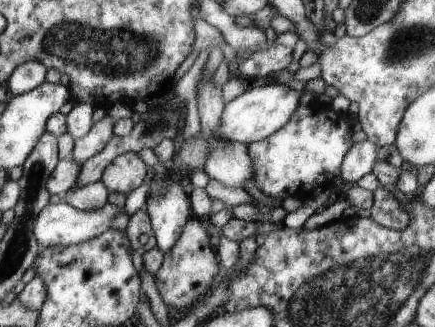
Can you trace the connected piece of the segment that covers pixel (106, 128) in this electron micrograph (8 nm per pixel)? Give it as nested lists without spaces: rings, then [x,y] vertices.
[[[106,113],[99,121],[92,123],[92,128],[83,137],[74,140],[70,154],[76,163],[81,165],[104,148],[111,139],[113,126],[113,119]]]

